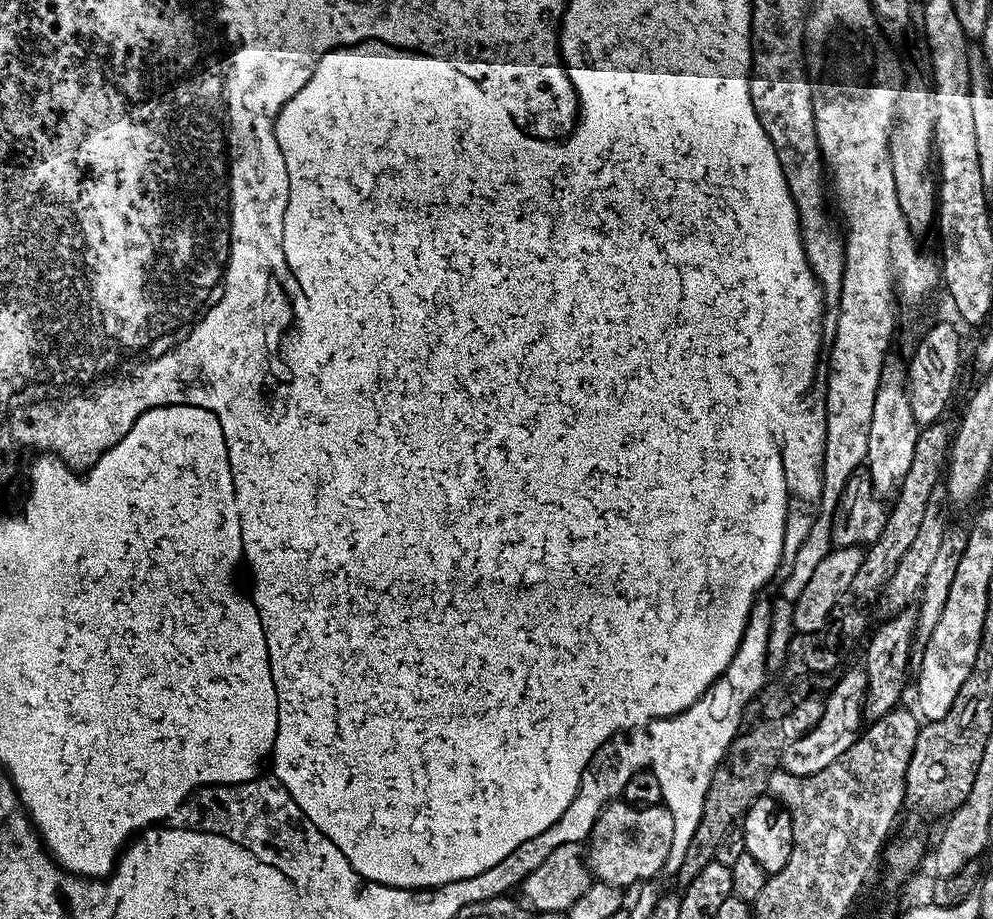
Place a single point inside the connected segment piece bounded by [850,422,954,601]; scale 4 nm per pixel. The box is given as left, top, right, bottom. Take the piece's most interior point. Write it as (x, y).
(928, 467)

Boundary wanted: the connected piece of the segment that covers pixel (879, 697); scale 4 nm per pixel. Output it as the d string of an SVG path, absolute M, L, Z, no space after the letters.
M907 608L882 623L884 624L880 625L873 634L862 661L867 676L863 717L870 722L880 720L899 705L906 684L908 666L912 662L912 646L916 635L916 614L911 609Z

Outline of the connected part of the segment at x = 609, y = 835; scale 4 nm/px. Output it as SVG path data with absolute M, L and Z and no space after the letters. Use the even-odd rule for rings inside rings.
M617 798L606 804L598 814L586 841L586 856L599 883L628 890L631 884L636 886L641 882L651 881L656 878L652 876L664 872L664 863L673 842L674 818L671 808L664 807L663 803L641 808Z

